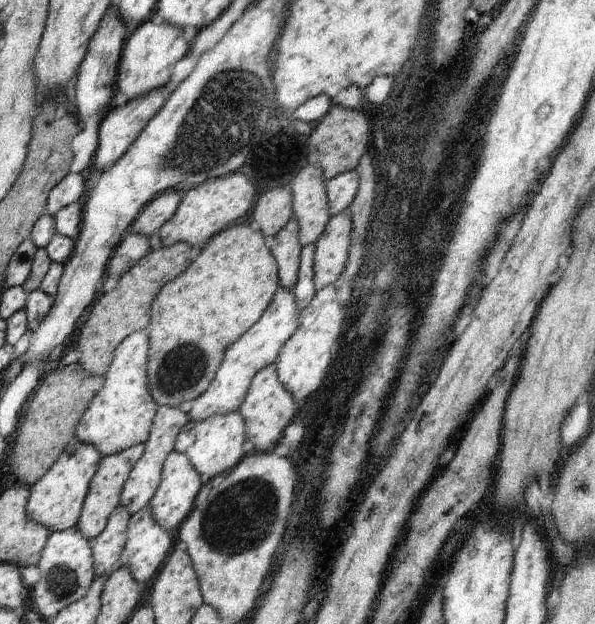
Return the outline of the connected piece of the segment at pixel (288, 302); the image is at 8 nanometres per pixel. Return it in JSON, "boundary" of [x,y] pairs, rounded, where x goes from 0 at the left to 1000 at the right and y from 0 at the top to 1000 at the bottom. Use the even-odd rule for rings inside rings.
{"boundary":[[[471,462],[437,514],[425,521],[392,554],[385,556],[378,566],[378,579],[365,595],[365,604],[360,606],[351,623],[328,639],[316,660],[319,676],[339,676],[361,665],[375,667],[382,662],[400,660],[418,631],[427,603],[469,577],[472,559],[506,522],[506,498],[492,468]]]}

